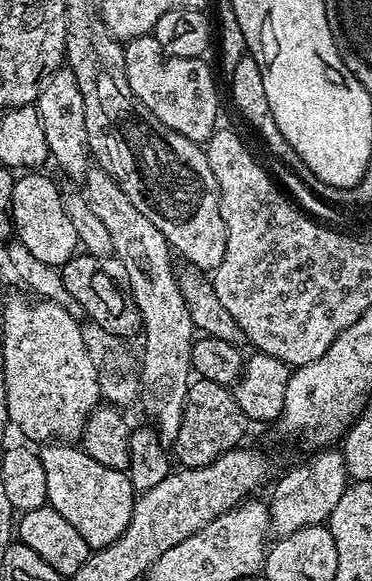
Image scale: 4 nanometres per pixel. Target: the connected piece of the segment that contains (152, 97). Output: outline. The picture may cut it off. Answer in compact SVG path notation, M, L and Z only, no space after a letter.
M155 35L139 36L124 44L126 78L130 90L170 130L203 145L218 127L220 96L216 93L216 80L208 69L207 59L178 58L166 54L158 46Z

